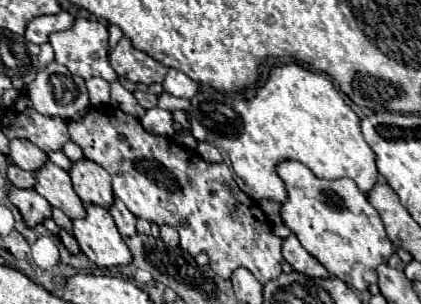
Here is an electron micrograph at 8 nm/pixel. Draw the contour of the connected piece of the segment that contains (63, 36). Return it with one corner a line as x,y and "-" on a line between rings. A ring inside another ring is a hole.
75,18
73,26
69,30
51,34
49,44
55,50
55,62
67,66
69,72
73,72
75,76
81,76
83,80
99,76
99,78
105,78
107,82
113,82
113,80
117,80
117,74
111,68
111,64
107,62
107,38
109,38
107,26
103,26
101,22

